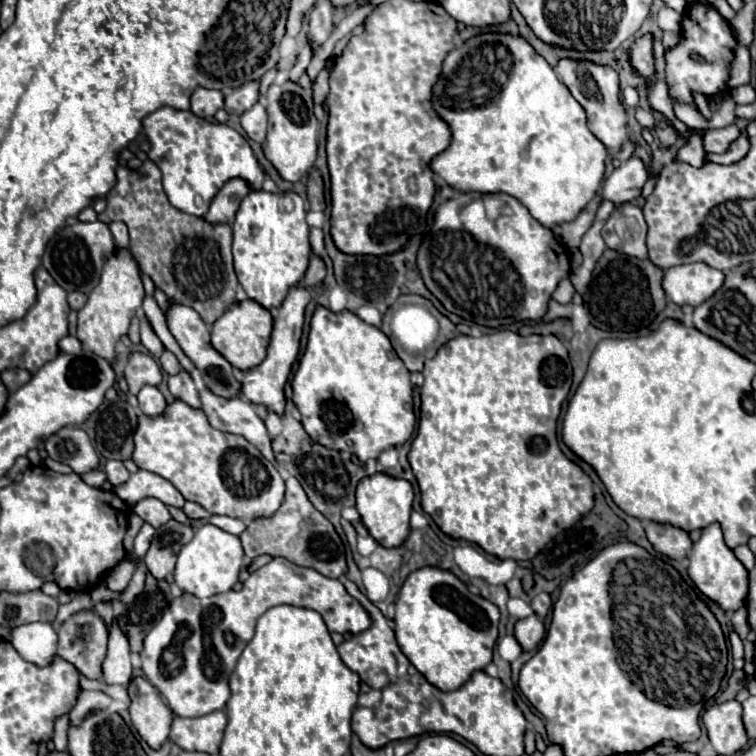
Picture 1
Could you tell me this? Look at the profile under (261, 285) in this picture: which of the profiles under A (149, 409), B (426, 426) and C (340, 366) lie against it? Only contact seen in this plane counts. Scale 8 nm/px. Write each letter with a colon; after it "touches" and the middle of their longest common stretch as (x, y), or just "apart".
A: apart
B: apart
C: apart

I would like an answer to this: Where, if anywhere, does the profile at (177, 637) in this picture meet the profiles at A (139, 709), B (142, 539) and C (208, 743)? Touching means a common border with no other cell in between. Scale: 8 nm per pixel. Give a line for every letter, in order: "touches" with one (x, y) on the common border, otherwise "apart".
A: touches (158, 692)
B: apart
C: touches (198, 715)

